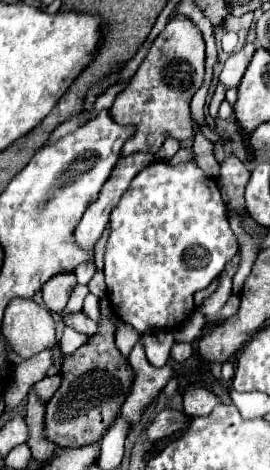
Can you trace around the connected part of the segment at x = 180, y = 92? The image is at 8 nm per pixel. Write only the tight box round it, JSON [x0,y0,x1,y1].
[110,16,204,156]

